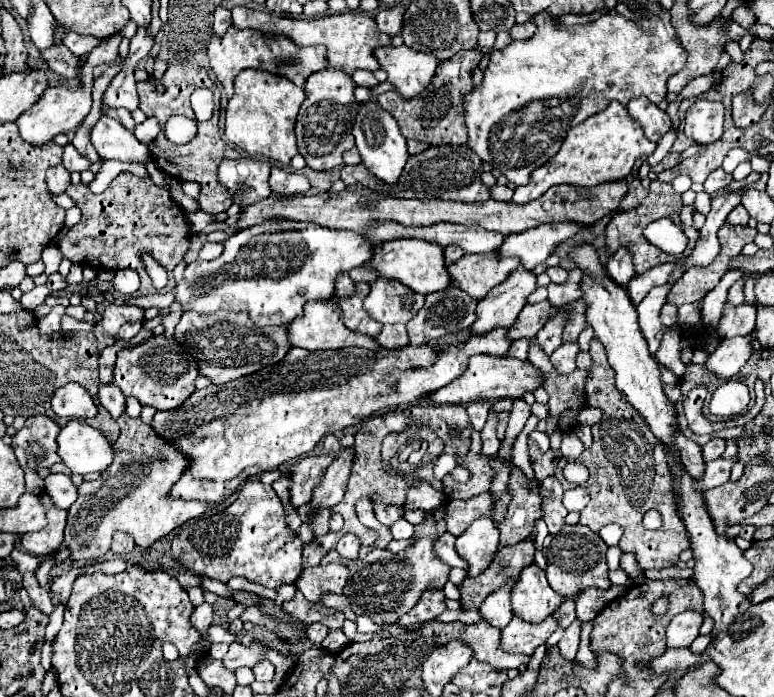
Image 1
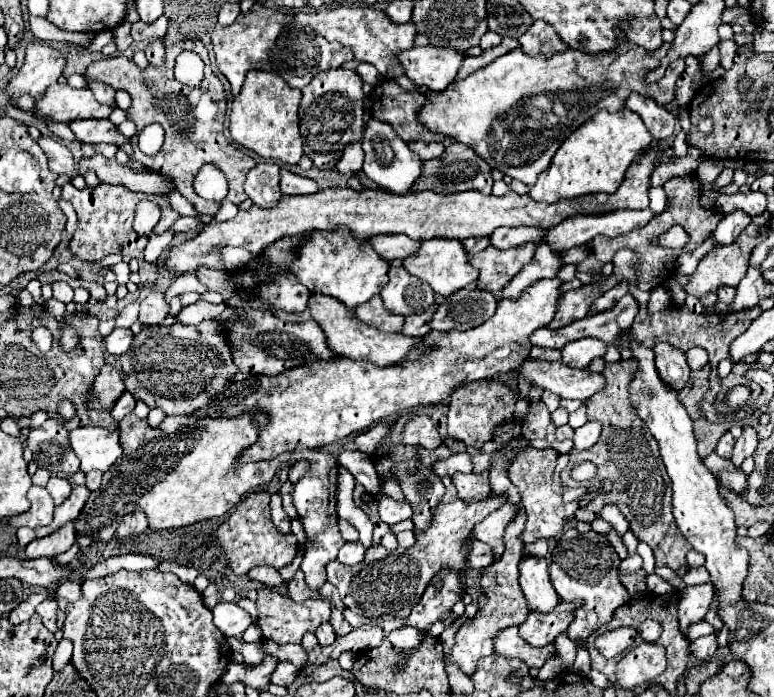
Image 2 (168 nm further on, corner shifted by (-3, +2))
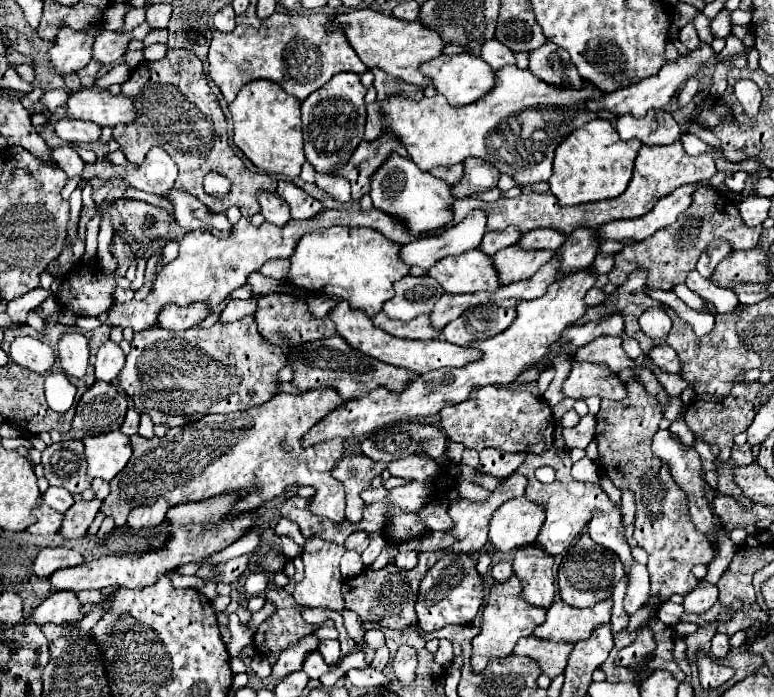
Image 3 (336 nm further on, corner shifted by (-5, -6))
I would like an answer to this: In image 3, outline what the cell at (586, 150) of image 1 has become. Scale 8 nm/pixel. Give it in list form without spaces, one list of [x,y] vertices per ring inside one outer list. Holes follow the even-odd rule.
[[[593,119],[591,123],[573,131],[555,149],[549,191],[559,199],[559,205],[579,205],[619,197],[627,189],[627,183],[633,173],[633,161],[641,145],[643,143],[639,139],[621,141],[611,121]]]

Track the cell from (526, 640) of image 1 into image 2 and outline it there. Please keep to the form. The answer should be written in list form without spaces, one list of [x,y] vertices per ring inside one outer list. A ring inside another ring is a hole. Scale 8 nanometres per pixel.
[[[559,601],[551,613],[531,611],[527,621],[519,625],[521,637],[531,643],[533,647],[545,647],[557,639],[563,631],[567,631],[569,623],[573,621],[575,611],[583,605],[583,601]]]

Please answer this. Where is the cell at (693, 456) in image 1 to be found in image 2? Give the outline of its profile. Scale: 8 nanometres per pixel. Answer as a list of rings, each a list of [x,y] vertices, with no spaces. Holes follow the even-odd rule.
[[[711,453],[709,457],[703,459],[703,463],[719,479],[719,483],[727,485],[735,493],[745,491],[745,487],[747,487],[747,475],[739,467],[735,467],[729,459],[723,459],[717,453]]]

